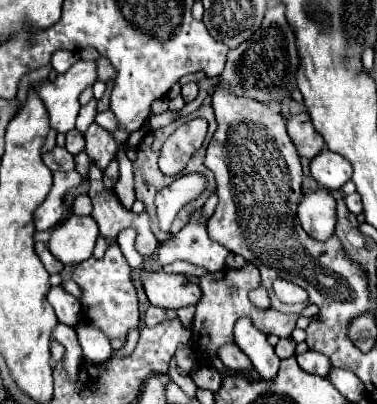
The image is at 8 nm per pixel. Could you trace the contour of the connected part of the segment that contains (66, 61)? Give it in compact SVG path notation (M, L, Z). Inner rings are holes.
M55 51L51 65L57 73L65 73L73 63L79 61L79 53L77 51Z

